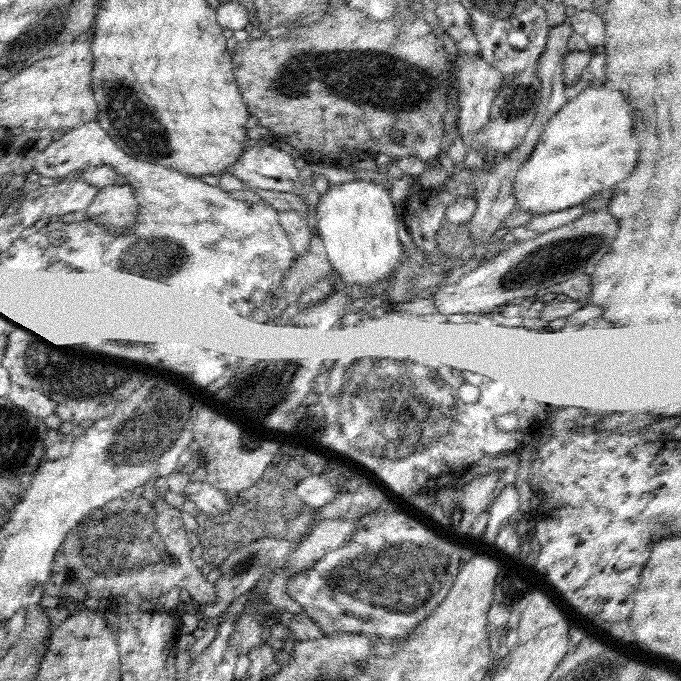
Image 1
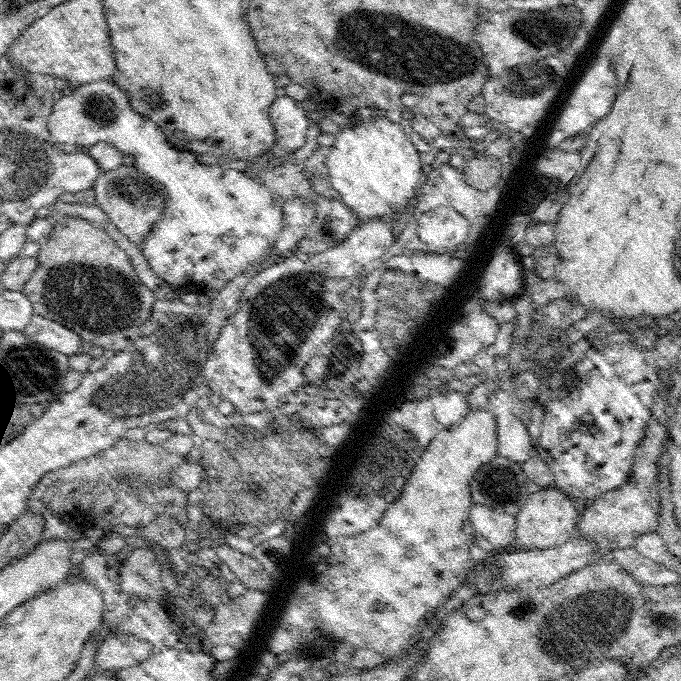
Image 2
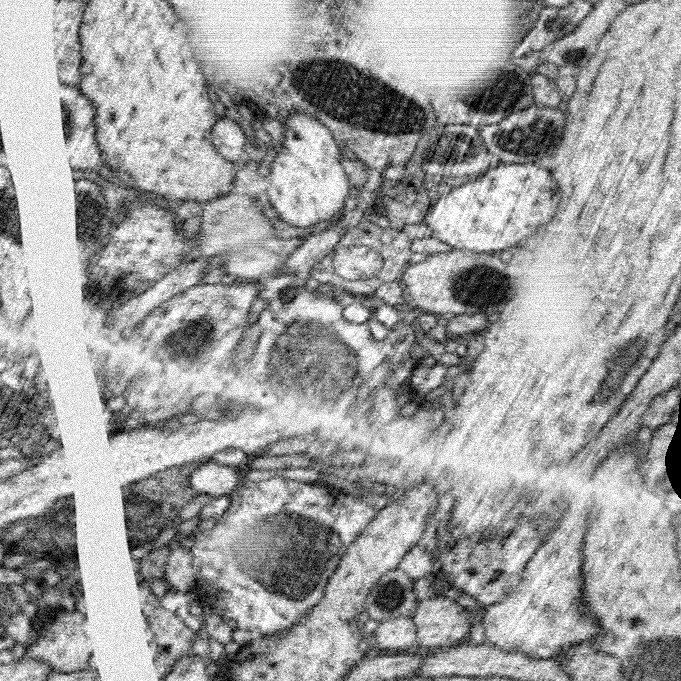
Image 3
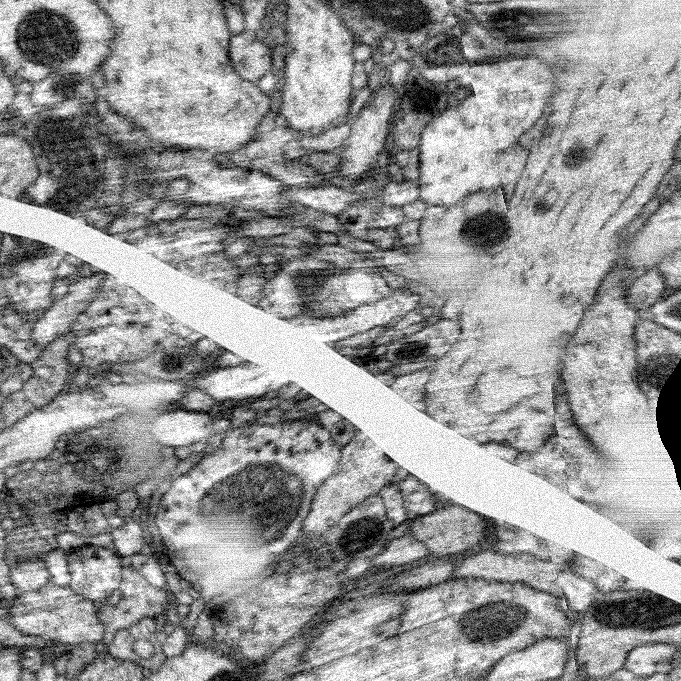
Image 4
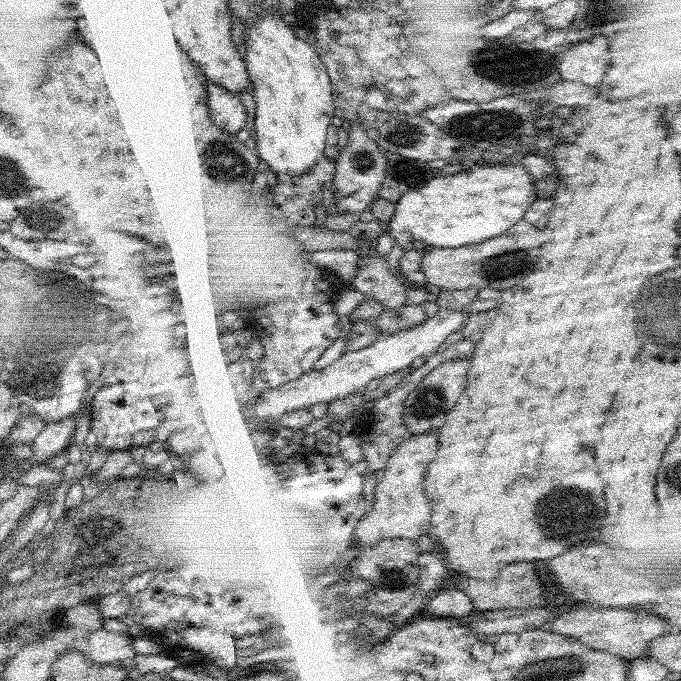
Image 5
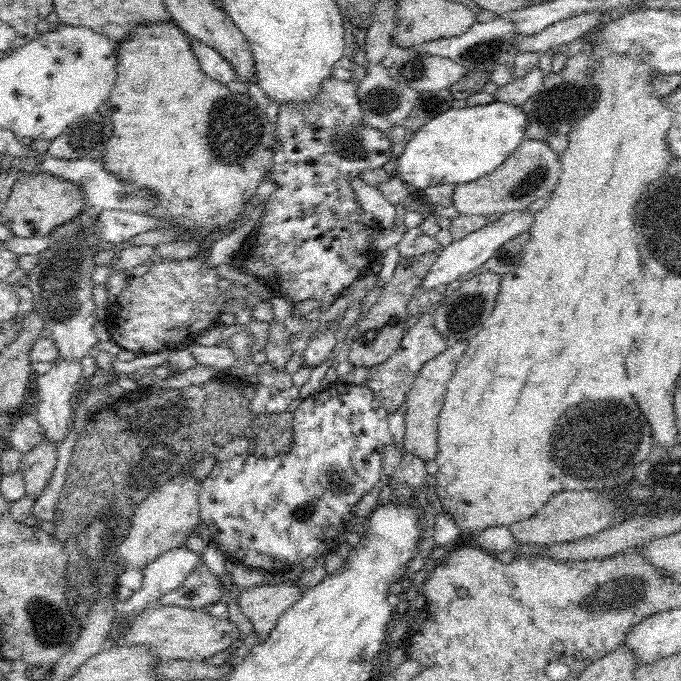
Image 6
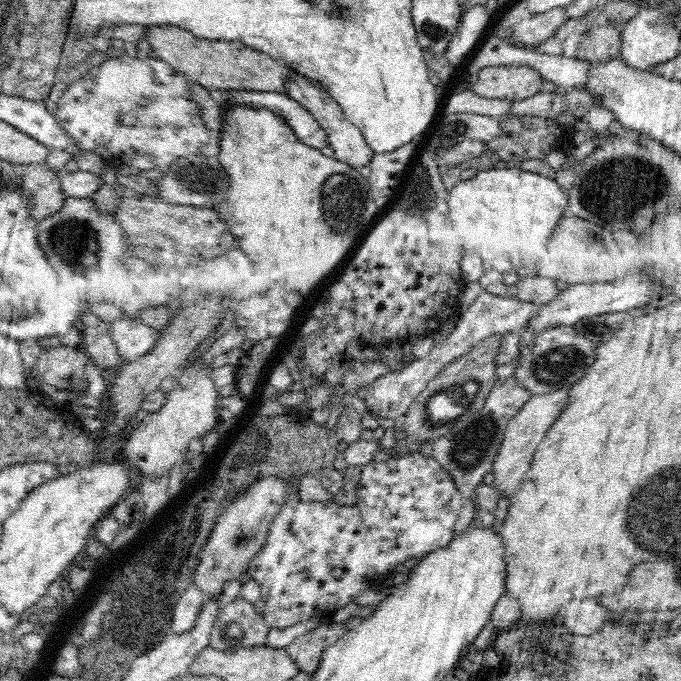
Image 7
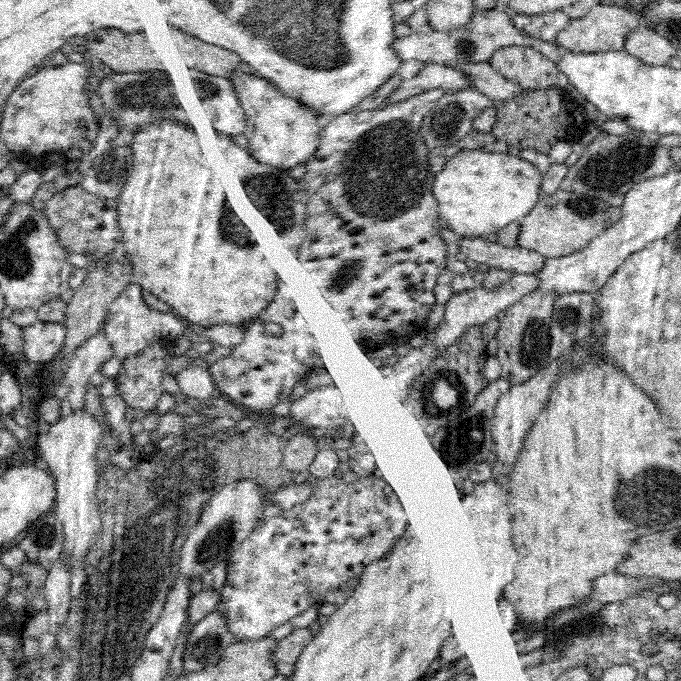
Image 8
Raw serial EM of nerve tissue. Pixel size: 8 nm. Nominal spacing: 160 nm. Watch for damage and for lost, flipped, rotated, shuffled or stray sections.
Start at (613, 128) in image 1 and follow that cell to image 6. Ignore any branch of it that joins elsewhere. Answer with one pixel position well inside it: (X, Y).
(458, 147)

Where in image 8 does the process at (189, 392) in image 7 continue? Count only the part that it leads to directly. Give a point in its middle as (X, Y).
(70, 451)

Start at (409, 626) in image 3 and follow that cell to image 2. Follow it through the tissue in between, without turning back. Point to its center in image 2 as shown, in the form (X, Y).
(498, 529)

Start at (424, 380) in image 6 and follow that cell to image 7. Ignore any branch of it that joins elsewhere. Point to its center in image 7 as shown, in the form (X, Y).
(526, 431)

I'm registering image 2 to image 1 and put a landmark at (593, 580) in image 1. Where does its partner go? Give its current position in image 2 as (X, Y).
(610, 470)

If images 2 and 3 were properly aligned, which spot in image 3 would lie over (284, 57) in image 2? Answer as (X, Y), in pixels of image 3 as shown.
(228, 84)

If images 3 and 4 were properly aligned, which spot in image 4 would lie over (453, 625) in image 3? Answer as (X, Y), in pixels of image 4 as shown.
(442, 537)

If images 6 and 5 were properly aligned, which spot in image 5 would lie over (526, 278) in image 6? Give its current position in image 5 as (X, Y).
(510, 353)

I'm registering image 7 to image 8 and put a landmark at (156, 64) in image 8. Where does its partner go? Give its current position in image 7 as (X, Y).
(239, 77)

